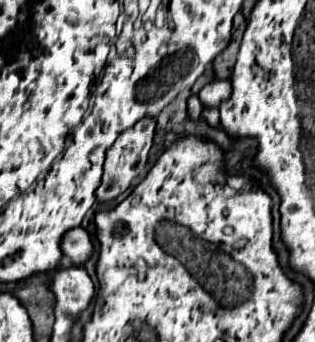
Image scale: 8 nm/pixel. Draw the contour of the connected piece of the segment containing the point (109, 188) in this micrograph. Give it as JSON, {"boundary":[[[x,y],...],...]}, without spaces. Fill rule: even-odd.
{"boundary":[[[140,119],[132,129],[124,131],[114,147],[106,153],[106,163],[104,163],[104,175],[102,175],[102,183],[100,187],[96,189],[96,197],[100,203],[108,203],[108,201],[114,201],[118,195],[122,195],[130,185],[132,181],[142,175],[142,171],[146,169],[146,163],[148,163],[148,151],[152,147],[152,137],[154,137],[154,127],[156,127],[156,121],[154,119]]]}

